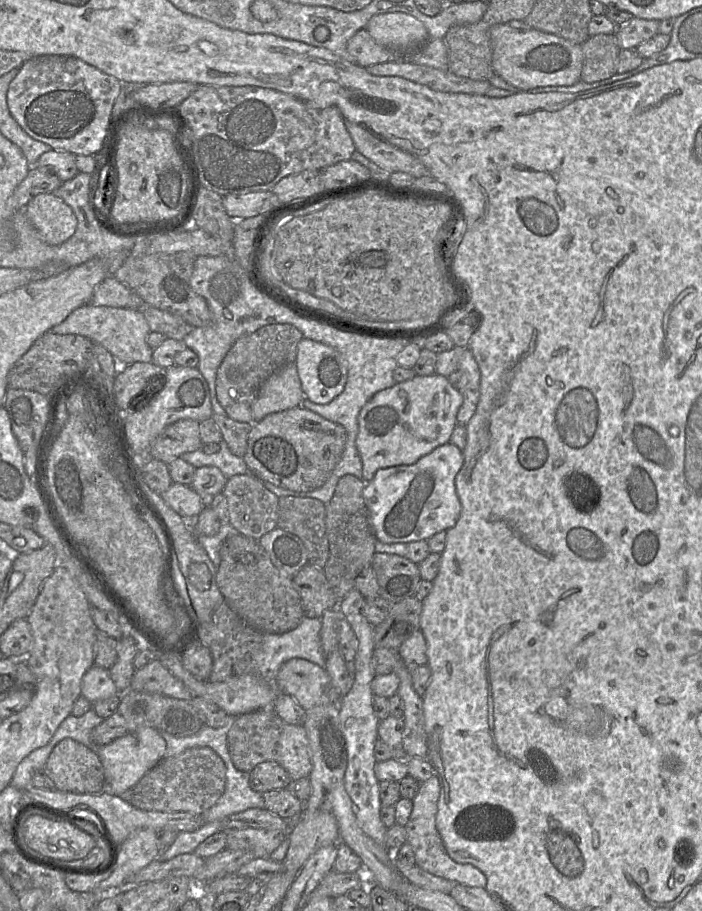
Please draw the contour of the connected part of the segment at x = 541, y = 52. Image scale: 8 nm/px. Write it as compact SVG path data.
M523 20L496 24L490 28L489 34L494 74L521 91L545 86L572 86L581 80L581 45L537 30Z

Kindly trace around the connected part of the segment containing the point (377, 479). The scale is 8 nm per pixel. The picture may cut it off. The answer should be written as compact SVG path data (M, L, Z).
M448 442L436 447L414 464L378 469L363 490L376 539L383 543L427 541L434 534L452 528L461 513L455 477L463 461L463 451Z

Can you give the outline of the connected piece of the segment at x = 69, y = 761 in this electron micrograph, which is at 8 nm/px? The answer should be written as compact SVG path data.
M65 738L49 755L44 770L56 789L78 794L99 794L106 789L103 765L91 748Z

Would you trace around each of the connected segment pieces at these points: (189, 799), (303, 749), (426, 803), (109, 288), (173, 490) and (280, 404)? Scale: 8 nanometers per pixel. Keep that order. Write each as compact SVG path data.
M193 747L174 757L164 757L125 796L143 811L190 812L201 814L222 796L227 768L220 756L208 747Z
M259 709L233 718L228 727L227 747L234 766L245 772L266 761L281 765L292 780L308 778L312 770L311 752L303 725L291 725L273 709Z
M434 774L424 782L419 783L416 796L412 799L413 809L405 825L407 832L406 842L411 845L415 854L415 863L421 869L446 880L457 881L470 887L486 886L485 875L472 864L455 862L446 852L442 839L436 828L436 814L440 795L440 782Z
M108 275L97 287L88 303L93 306L141 309L145 303L125 284Z
M174 482L160 496L185 519L195 519L203 510L206 501L190 485Z
M287 363L261 385L252 404L253 423L268 414L301 406L304 398L297 366Z

